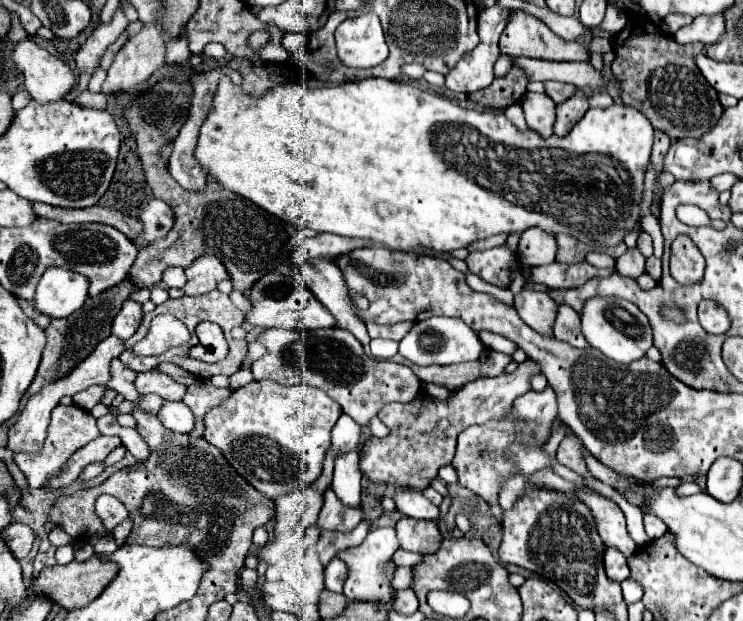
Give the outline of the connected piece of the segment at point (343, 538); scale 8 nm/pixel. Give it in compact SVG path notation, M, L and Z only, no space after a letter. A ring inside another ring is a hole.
M363 520L351 532L321 532L321 538L317 542L317 552L319 552L321 564L325 566L331 558L335 558L335 554L339 550L359 546L365 540L369 528L371 528L369 520Z

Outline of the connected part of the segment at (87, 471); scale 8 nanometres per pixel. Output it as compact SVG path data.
M95 462L87 465L81 474L79 475L79 479L81 480L91 480L98 475L100 475L105 468L104 462Z

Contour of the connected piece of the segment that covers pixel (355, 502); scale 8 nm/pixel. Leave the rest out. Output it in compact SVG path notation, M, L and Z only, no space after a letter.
M359 452L343 454L335 460L335 472L333 472L333 484L337 498L347 506L359 506L361 504L361 470L359 470Z

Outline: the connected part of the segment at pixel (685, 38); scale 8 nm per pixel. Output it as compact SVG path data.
M715 14L711 18L695 18L689 26L683 26L673 36L679 44L701 42L705 46L715 44L725 34L725 18L723 14Z

